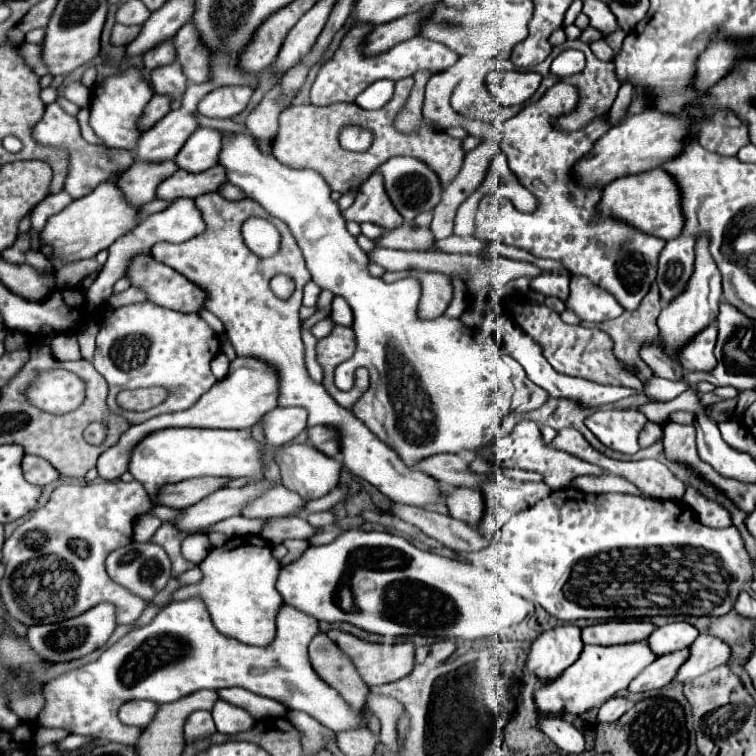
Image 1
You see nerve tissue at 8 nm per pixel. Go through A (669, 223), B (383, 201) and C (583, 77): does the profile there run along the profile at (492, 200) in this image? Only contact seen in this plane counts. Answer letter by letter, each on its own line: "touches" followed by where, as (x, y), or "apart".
A: touches (622, 222)
B: apart
C: touches (570, 111)

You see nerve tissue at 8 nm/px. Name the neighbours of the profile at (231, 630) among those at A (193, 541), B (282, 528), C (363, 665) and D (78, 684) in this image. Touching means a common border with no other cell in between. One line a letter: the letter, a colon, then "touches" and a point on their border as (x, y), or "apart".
A: touches (205, 556)
B: touches (266, 539)
C: apart
D: touches (223, 633)

